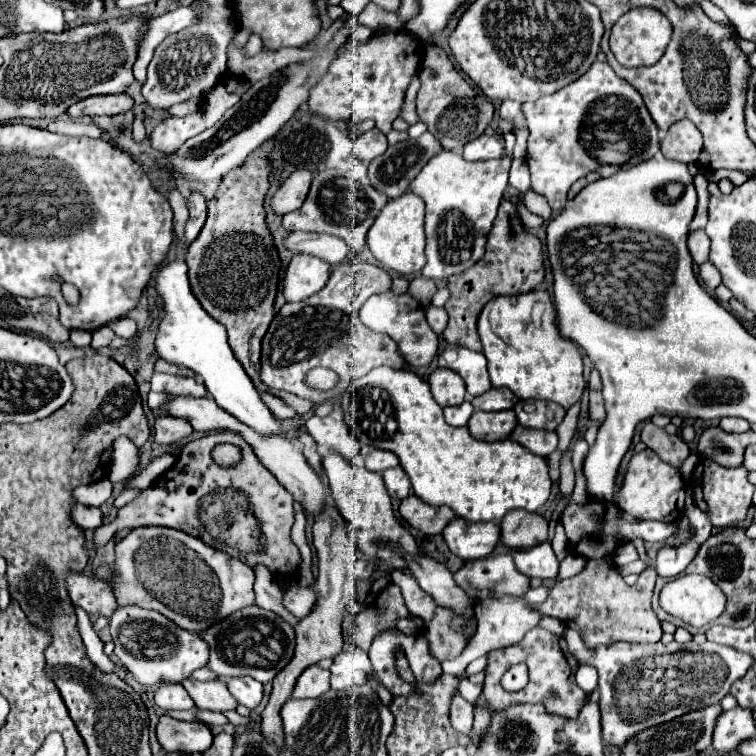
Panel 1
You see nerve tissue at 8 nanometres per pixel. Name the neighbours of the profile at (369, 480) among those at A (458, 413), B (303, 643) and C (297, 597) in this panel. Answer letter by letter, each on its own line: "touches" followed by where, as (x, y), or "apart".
A: apart
B: touches (340, 512)
C: apart

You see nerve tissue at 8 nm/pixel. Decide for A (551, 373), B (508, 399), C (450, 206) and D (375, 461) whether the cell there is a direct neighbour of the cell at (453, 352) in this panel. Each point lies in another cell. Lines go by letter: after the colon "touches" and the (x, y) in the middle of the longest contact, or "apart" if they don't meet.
A: touches (487, 368)
B: touches (480, 394)
C: apart
D: apart

